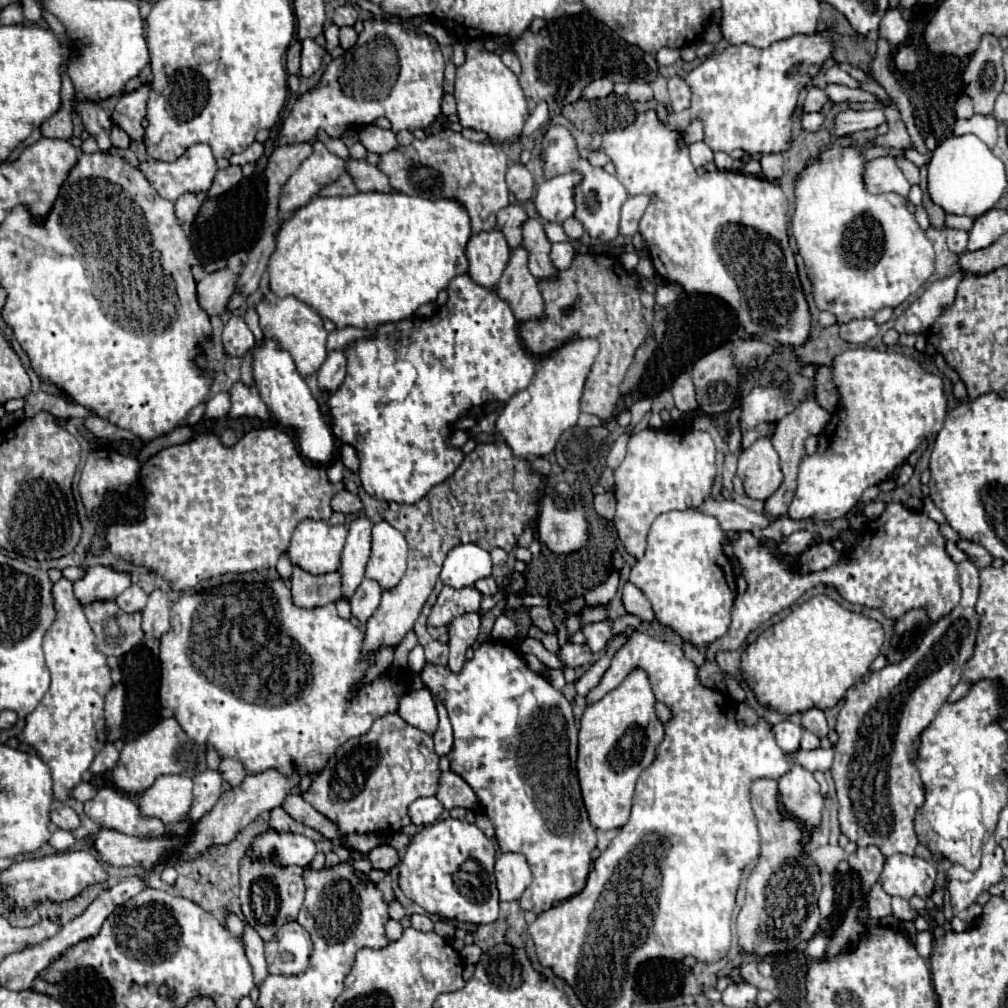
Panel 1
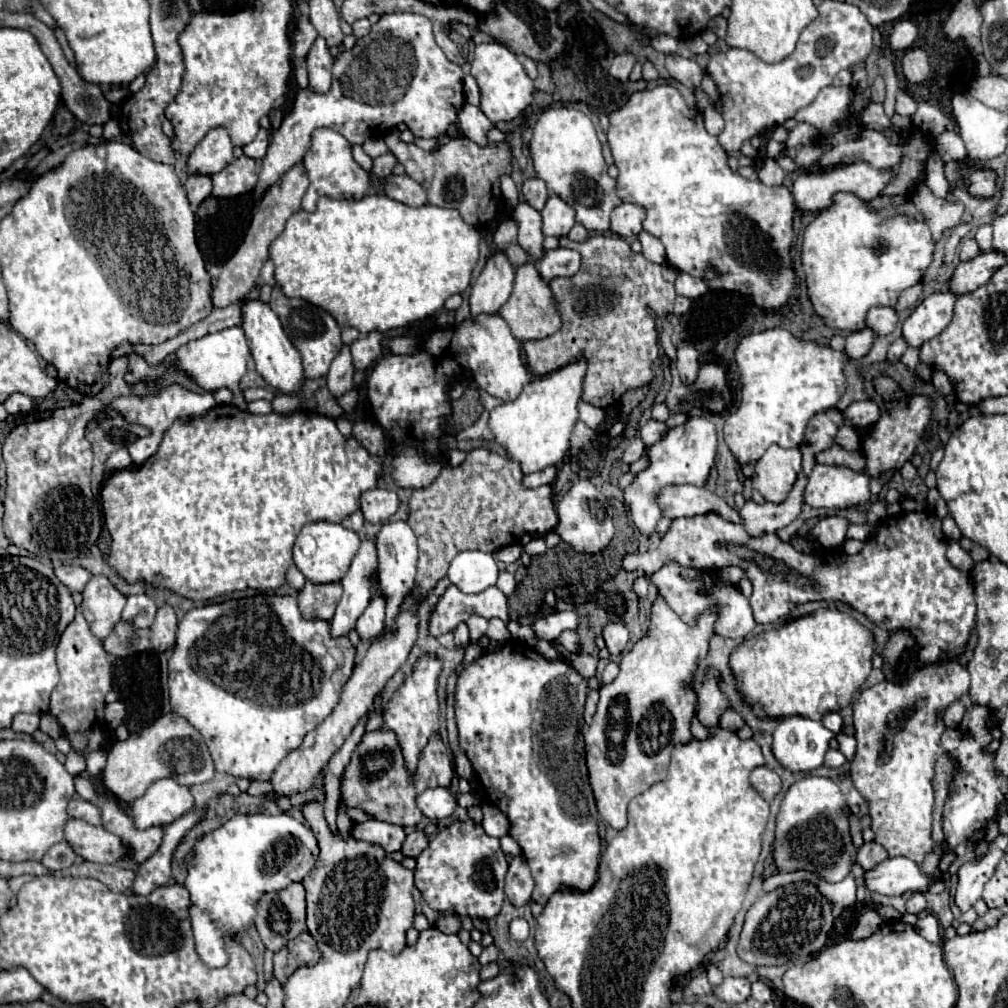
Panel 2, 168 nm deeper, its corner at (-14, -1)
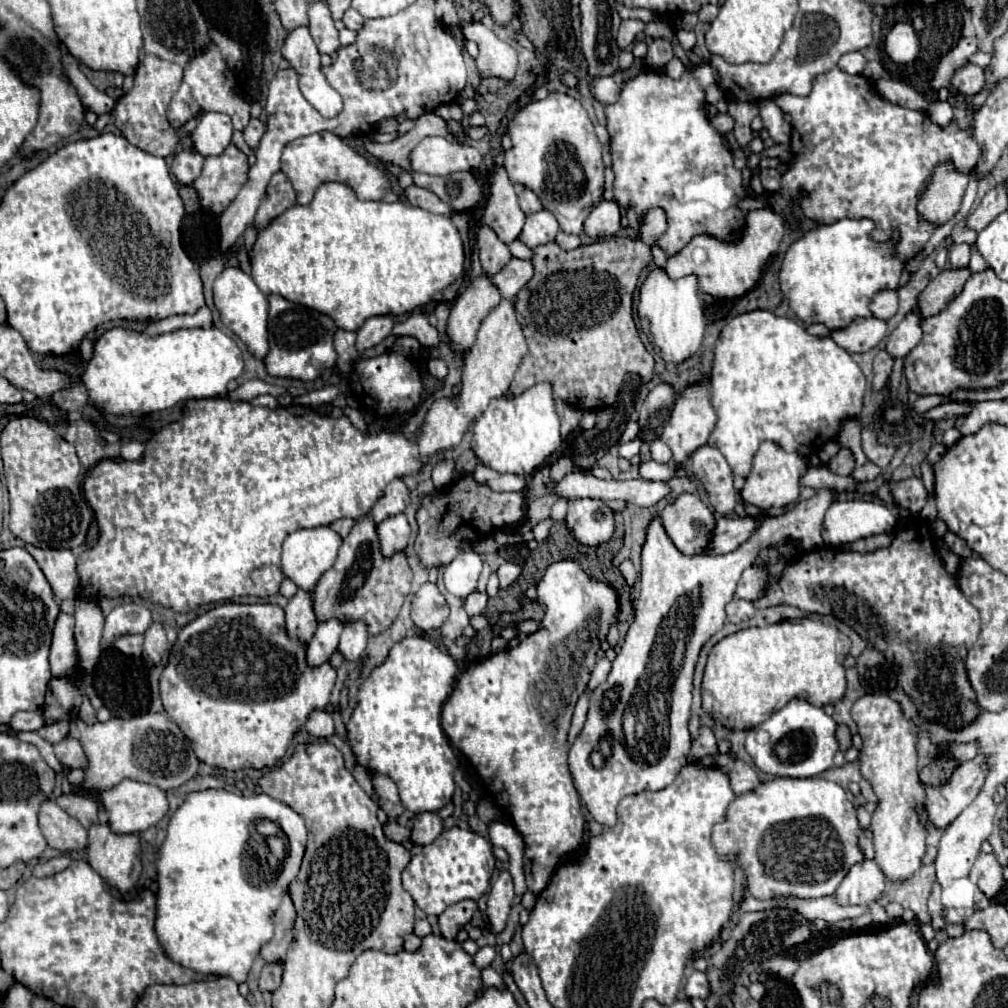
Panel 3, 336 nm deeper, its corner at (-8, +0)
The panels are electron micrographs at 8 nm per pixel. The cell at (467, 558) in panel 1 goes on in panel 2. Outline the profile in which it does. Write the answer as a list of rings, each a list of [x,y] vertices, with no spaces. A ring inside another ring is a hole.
[[[463,551],[449,567],[447,577],[463,593],[481,593],[497,583],[499,567],[491,553]]]

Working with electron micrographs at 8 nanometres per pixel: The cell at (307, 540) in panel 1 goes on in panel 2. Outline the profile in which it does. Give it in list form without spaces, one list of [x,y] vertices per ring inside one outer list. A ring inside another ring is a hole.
[[[327,521],[309,523],[297,535],[293,547],[293,563],[311,583],[339,583],[347,573],[347,567],[351,565],[355,551],[359,549],[359,543],[361,543],[359,535],[351,529],[345,529],[339,523],[327,523]]]

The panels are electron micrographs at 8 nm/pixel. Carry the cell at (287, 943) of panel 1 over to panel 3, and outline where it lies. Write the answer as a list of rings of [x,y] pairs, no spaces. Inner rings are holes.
[[[271,962],[265,964],[261,978],[259,978],[259,990],[277,990],[277,986],[281,984],[281,974],[283,974],[283,962]]]

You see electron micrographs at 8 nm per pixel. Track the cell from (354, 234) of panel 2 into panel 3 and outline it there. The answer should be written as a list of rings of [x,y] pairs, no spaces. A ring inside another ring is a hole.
[[[329,182],[329,184],[321,184],[319,190],[315,192],[315,198],[309,206],[293,206],[289,210],[285,210],[285,214],[277,216],[267,228],[263,228],[257,234],[257,242],[253,246],[253,262],[251,262],[251,278],[255,280],[255,284],[259,286],[259,290],[263,294],[279,294],[283,298],[287,298],[289,302],[297,302],[301,306],[309,306],[313,310],[321,310],[323,314],[331,316],[337,324],[337,328],[343,330],[357,330],[365,324],[367,318],[371,316],[403,316],[413,312],[415,308],[423,308],[425,304],[429,304],[433,300],[433,296],[437,292],[443,292],[447,286],[451,286],[455,280],[463,278],[463,264],[465,264],[465,250],[463,250],[463,240],[459,236],[459,230],[455,228],[455,224],[451,222],[451,216],[443,216],[443,214],[431,214],[423,208],[417,206],[409,206],[405,202],[375,202],[375,200],[359,200],[353,190],[345,184],[337,184],[337,182]]]

